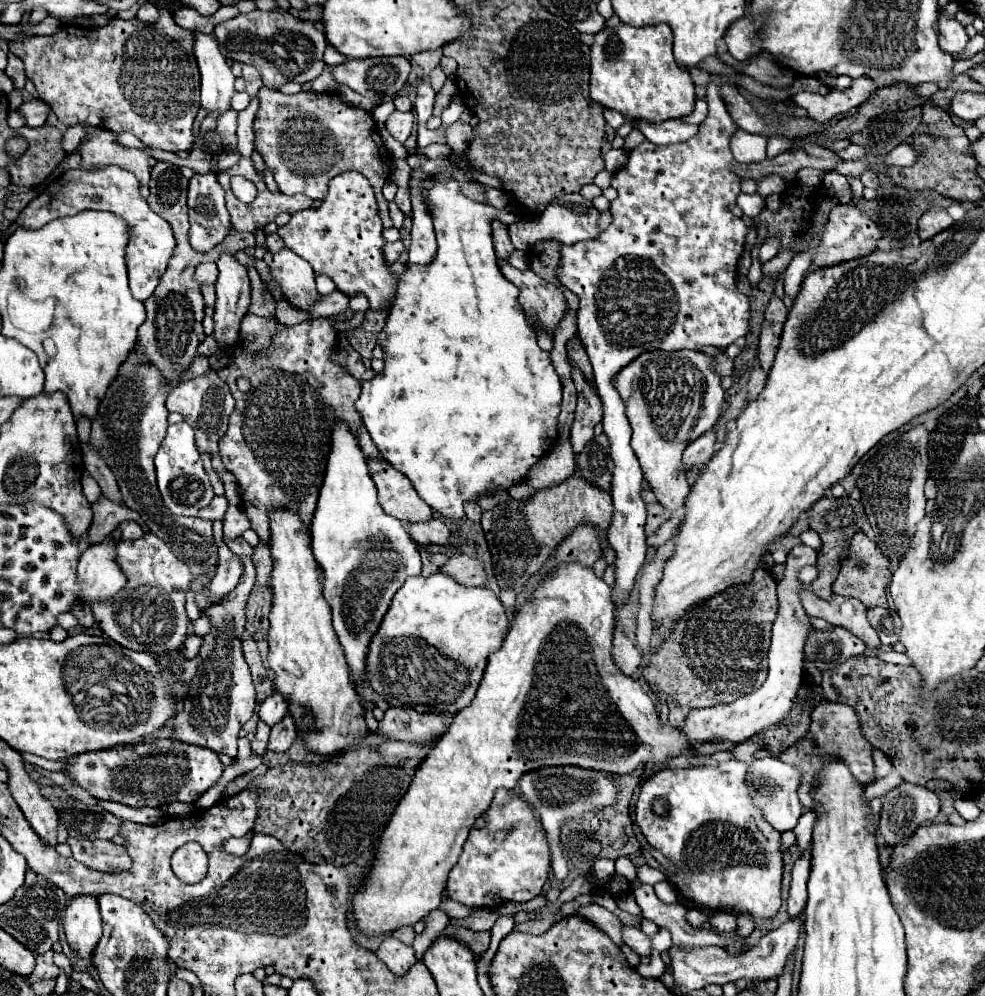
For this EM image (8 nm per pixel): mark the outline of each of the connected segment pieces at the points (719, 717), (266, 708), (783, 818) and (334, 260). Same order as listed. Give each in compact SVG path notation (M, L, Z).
M796 545L788 553L784 579L778 583L778 617L772 627L772 645L768 651L768 679L760 689L754 693L748 693L734 703L720 703L706 709L692 709L686 713L686 725L684 733L686 737L694 741L736 741L742 743L750 739L752 735L764 731L766 727L778 725L786 713L792 709L796 693L802 685L802 661L804 661L804 643L814 629L810 623L810 617L806 615L802 603L800 603L800 591L804 589L802 581L798 579L798 573L806 565L816 565L818 551L814 551L808 545Z
M274 691L272 695L268 695L268 697L260 703L260 711L258 711L260 719L262 719L266 725L274 725L274 723L280 721L286 713L288 713L288 699L286 699L282 693L278 693L278 691Z
M766 757L766 759L756 759L748 771L748 783L750 791L754 795L756 805L762 809L764 819L778 829L780 833L794 829L800 815L802 815L802 803L798 799L798 787L800 787L802 771L794 765L786 765L776 757Z
M348 171L332 179L322 205L294 213L284 227L278 227L278 235L288 249L312 265L314 275L328 275L346 297L364 293L374 311L392 307L400 279L384 259L386 241L382 237L378 205L368 179L360 173Z

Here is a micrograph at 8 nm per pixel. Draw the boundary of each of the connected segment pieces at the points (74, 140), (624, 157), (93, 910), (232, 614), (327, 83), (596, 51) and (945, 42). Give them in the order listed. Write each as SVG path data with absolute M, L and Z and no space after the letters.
M83 124L68 127L67 132L64 133L62 140L62 147L66 153L72 153L76 150L84 136Z
M610 149L606 153L604 161L606 161L606 169L616 173L616 171L620 171L628 163L628 153L624 149Z
M76 895L68 901L64 911L64 933L72 951L78 955L78 963L74 967L90 971L92 949L102 937L102 919L96 897Z
M248 581L248 589L242 589L242 597L226 597L222 603L214 605L212 609L206 609L204 613L210 615L212 619L212 631L204 637L204 645L200 647L200 669L194 675L192 683L190 683L190 691L188 691L188 699L182 703L182 711L174 717L174 731L178 733L178 739L190 745L198 745L198 747L206 747L212 749L216 753L226 751L226 755L236 757L238 753L238 733L242 729L242 725L252 717L254 707L256 707L256 691L254 691L254 683L252 683L252 675L250 669L242 657L242 649L240 649L240 635L244 633L244 605L246 605L246 595L252 591L254 581Z
M324 69L322 75L316 77L316 79L310 83L310 87L312 87L314 91L318 91L318 93L336 93L336 91L338 91L338 85L332 81L328 69Z
M668 25L606 27L594 37L590 53L590 99L602 107L620 111L624 119L662 123L682 119L694 109L694 83L686 69L678 69L672 55L672 31Z
M940 15L940 21L936 23L938 37L940 37L940 49L944 53L950 53L954 59L960 59L964 53L964 45L968 43L968 35L964 27L954 19L954 17L944 17Z

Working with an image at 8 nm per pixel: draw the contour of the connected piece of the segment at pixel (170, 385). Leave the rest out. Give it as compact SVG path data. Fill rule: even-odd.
M136 349L130 351L126 361L120 365L116 379L110 383L104 399L100 401L98 413L92 419L92 433L88 441L88 445L94 451L98 451L98 455L106 461L106 465L116 475L124 503L132 511L138 511L142 515L142 521L148 525L148 529L156 533L160 539L164 539L164 543L172 549L174 555L178 555L182 561L188 561L196 577L190 585L194 593L196 589L208 585L210 577L206 577L204 571L218 563L218 549L212 537L212 521L200 517L174 517L172 513L168 513L156 487L154 455L158 453L158 447L166 437L166 427L168 427L166 421L168 409L164 407L166 397L176 385L184 381L192 381L204 373L210 373L208 357L196 355L190 367L182 371L178 379L168 381L162 375L162 371L146 359L146 355L138 353Z

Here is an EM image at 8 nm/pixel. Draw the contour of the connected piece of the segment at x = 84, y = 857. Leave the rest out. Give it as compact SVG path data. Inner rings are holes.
M68 837L66 843L70 845L74 859L90 869L102 873L120 873L132 867L132 859L124 845L116 845L104 839L90 841L90 839L74 839L74 837Z

